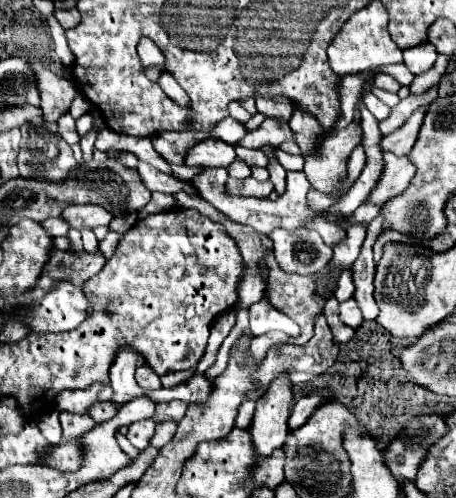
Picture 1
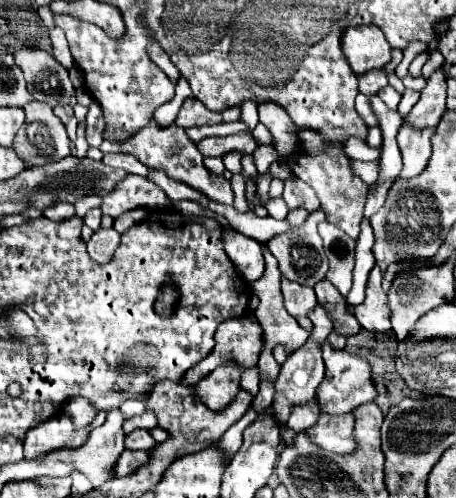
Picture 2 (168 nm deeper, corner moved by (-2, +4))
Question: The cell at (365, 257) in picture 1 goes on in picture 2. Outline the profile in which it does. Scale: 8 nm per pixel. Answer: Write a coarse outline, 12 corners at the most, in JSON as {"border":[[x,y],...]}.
{"border":[[378,265],[370,271],[366,299],[354,309],[368,331],[390,329]]}

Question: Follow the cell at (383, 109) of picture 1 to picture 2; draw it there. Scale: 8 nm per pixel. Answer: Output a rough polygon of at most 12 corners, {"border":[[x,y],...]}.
{"border":[[390,85],[378,93],[390,109],[400,103],[400,93]]}

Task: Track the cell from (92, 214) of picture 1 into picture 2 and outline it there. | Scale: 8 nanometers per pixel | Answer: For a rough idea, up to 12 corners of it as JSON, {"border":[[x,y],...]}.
{"border":[[148,177],[126,179],[102,199],[102,215],[162,209],[170,199]]}

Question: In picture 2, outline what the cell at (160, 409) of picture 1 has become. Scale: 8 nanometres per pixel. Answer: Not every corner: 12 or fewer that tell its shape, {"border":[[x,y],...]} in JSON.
{"border":[[152,409],[142,415],[126,419],[124,431],[136,427],[146,429],[158,427],[158,417]]}

